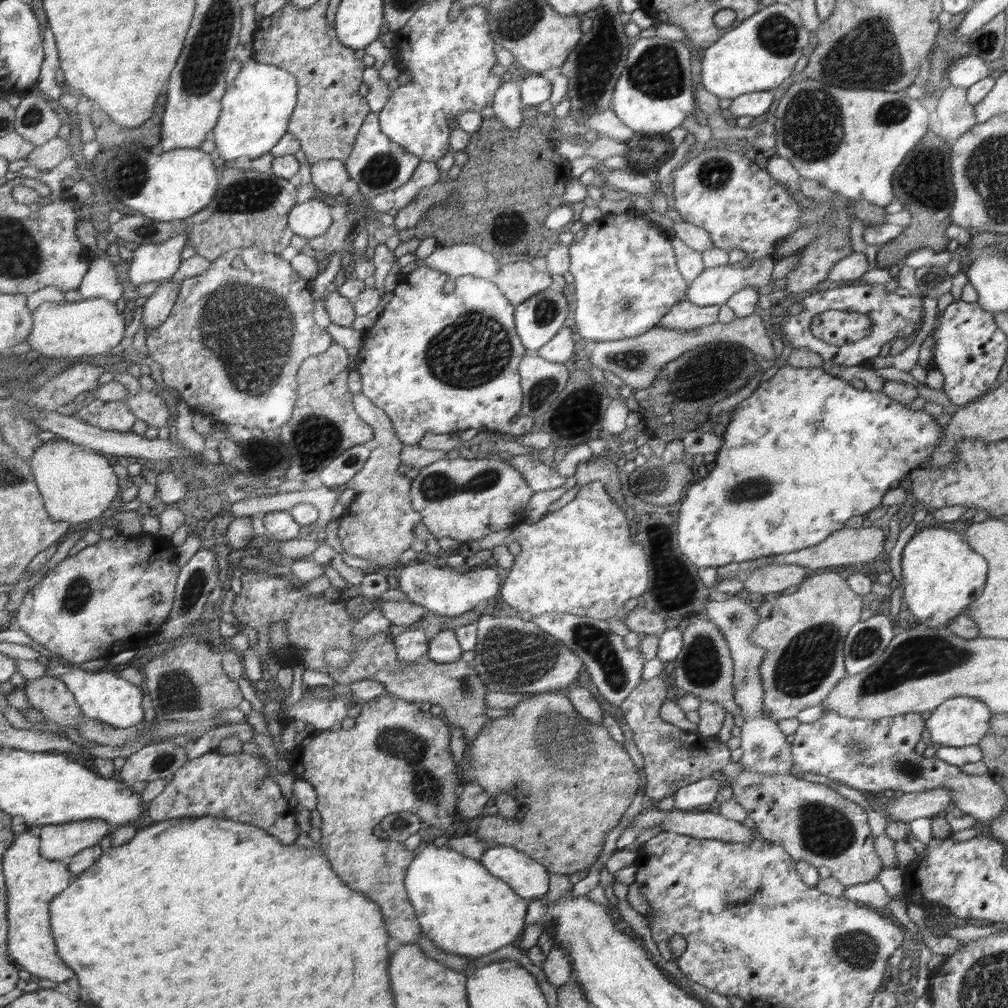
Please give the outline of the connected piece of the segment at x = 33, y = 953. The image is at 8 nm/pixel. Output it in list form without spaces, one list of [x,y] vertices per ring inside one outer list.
[[[33,828],[20,834],[16,844],[6,852],[5,875],[10,890],[10,953],[34,979],[47,978],[68,982],[76,972],[64,962],[53,933],[52,906],[77,879],[68,862],[50,860],[41,853],[41,835]]]

